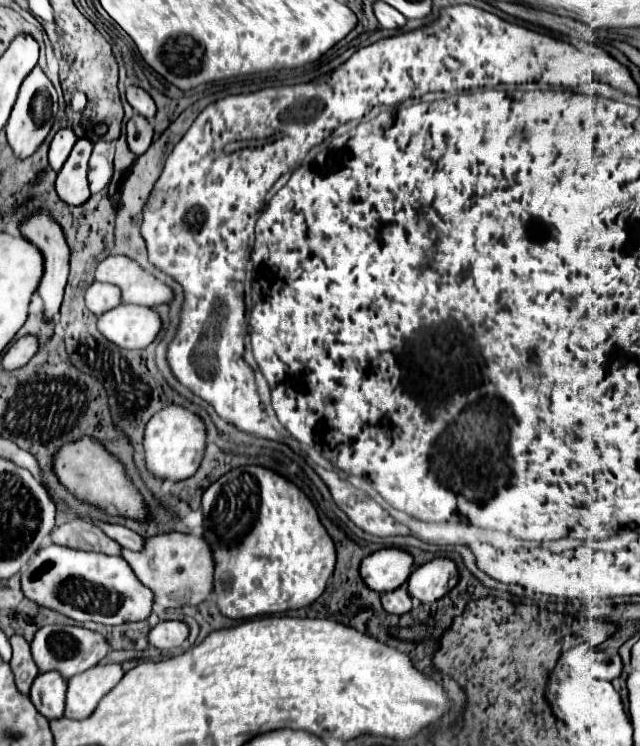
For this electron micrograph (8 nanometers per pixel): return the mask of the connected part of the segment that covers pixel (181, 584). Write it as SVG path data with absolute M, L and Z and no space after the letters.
M169 532L147 538L143 552L131 552L123 548L123 558L133 568L135 576L155 592L155 604L161 610L197 606L213 592L213 550L203 536L191 536L183 532Z

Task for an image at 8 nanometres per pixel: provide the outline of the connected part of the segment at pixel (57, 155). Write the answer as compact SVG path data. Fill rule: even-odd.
M61 128L55 134L55 138L51 140L51 146L49 146L49 164L53 166L55 172L61 170L61 166L67 160L75 142L77 142L77 136L71 128Z

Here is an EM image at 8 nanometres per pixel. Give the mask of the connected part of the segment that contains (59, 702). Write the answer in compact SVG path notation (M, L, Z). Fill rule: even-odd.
M43 672L37 674L37 678L33 680L29 698L47 720L55 720L63 716L65 692L67 692L67 682L61 678L59 672Z

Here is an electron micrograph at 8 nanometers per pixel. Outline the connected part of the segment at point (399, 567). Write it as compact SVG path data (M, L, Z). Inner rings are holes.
M381 548L361 562L361 576L375 592L397 590L411 574L413 556L401 548Z

